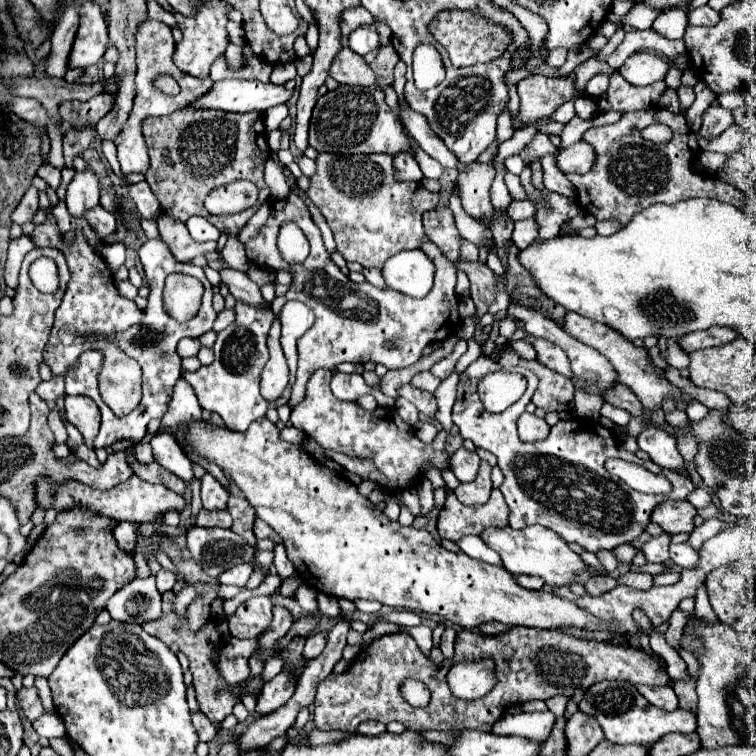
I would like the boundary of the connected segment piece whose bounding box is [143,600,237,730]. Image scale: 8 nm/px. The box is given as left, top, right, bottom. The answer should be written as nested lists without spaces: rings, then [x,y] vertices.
[[[195,600],[195,602],[189,604],[185,620],[179,620],[171,612],[171,614],[167,614],[167,616],[163,616],[159,620],[147,622],[143,626],[147,628],[149,634],[157,636],[165,644],[169,644],[169,646],[177,644],[179,650],[189,658],[191,674],[193,674],[193,686],[195,686],[197,702],[199,702],[199,710],[211,720],[211,724],[215,726],[215,730],[219,730],[219,724],[231,714],[237,698],[231,694],[229,686],[221,680],[221,676],[217,674],[217,668],[215,668],[215,664],[219,660],[219,642],[217,642],[217,630],[215,630],[215,624],[211,620],[209,606],[205,606],[201,600]]]

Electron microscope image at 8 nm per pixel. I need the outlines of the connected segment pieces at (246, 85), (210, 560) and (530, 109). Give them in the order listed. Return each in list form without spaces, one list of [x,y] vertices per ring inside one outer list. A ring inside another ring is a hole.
[[[221,80],[215,82],[209,96],[201,96],[201,100],[197,100],[197,104],[191,104],[189,108],[213,108],[225,112],[265,112],[267,108],[273,108],[277,104],[287,104],[291,96],[291,90],[285,90],[283,86],[275,84],[263,84],[257,80]]]
[[[193,526],[191,530],[187,530],[185,546],[191,558],[211,578],[217,578],[227,568],[249,562],[253,558],[253,548],[249,548],[249,544],[241,540],[241,536],[221,528]]]
[[[531,76],[519,82],[519,98],[521,98],[521,116],[519,120],[531,124],[543,118],[551,118],[551,114],[565,102],[577,96],[577,86],[569,78],[545,78]]]

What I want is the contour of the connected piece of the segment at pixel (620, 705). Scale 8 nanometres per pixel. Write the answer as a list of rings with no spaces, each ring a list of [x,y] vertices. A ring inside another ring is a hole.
[[[601,682],[595,684],[585,692],[585,698],[579,704],[579,710],[583,710],[589,716],[595,716],[607,736],[607,740],[615,744],[645,744],[653,746],[657,740],[671,732],[695,732],[697,730],[697,716],[685,708],[677,708],[673,712],[661,710],[651,706],[633,684],[629,682]]]

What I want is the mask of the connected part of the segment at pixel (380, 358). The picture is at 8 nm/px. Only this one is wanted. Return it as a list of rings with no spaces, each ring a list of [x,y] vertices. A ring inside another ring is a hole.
[[[293,192],[283,200],[271,202],[271,216],[261,226],[259,234],[245,244],[245,250],[247,250],[249,262],[253,262],[257,266],[267,266],[273,270],[281,270],[281,268],[291,270],[295,276],[289,292],[271,302],[273,310],[281,308],[289,300],[299,300],[315,312],[313,328],[307,330],[297,342],[299,364],[297,364],[297,380],[293,384],[293,392],[291,392],[291,400],[289,400],[291,408],[295,408],[305,398],[307,382],[309,382],[311,374],[319,368],[331,370],[341,362],[365,364],[369,360],[373,360],[377,364],[383,364],[387,370],[401,370],[401,368],[415,364],[423,356],[423,348],[427,344],[445,340],[459,328],[459,322],[461,322],[459,310],[457,310],[459,300],[455,294],[457,268],[453,268],[453,262],[449,262],[431,240],[423,240],[419,246],[419,250],[423,250],[433,260],[433,264],[437,268],[435,284],[425,298],[411,298],[401,292],[371,286],[369,282],[355,284],[347,276],[343,276],[339,270],[333,270],[333,262],[329,260],[329,252],[323,246],[319,228],[311,220],[309,208]],[[287,220],[293,220],[303,230],[303,234],[307,236],[307,240],[311,244],[311,252],[309,252],[305,264],[295,264],[295,266],[287,264],[281,258],[281,254],[277,252],[277,232],[279,232],[281,224]],[[321,274],[323,274],[323,288],[319,282]],[[387,340],[391,340],[395,344],[395,348],[391,348],[391,350],[385,348]]]

